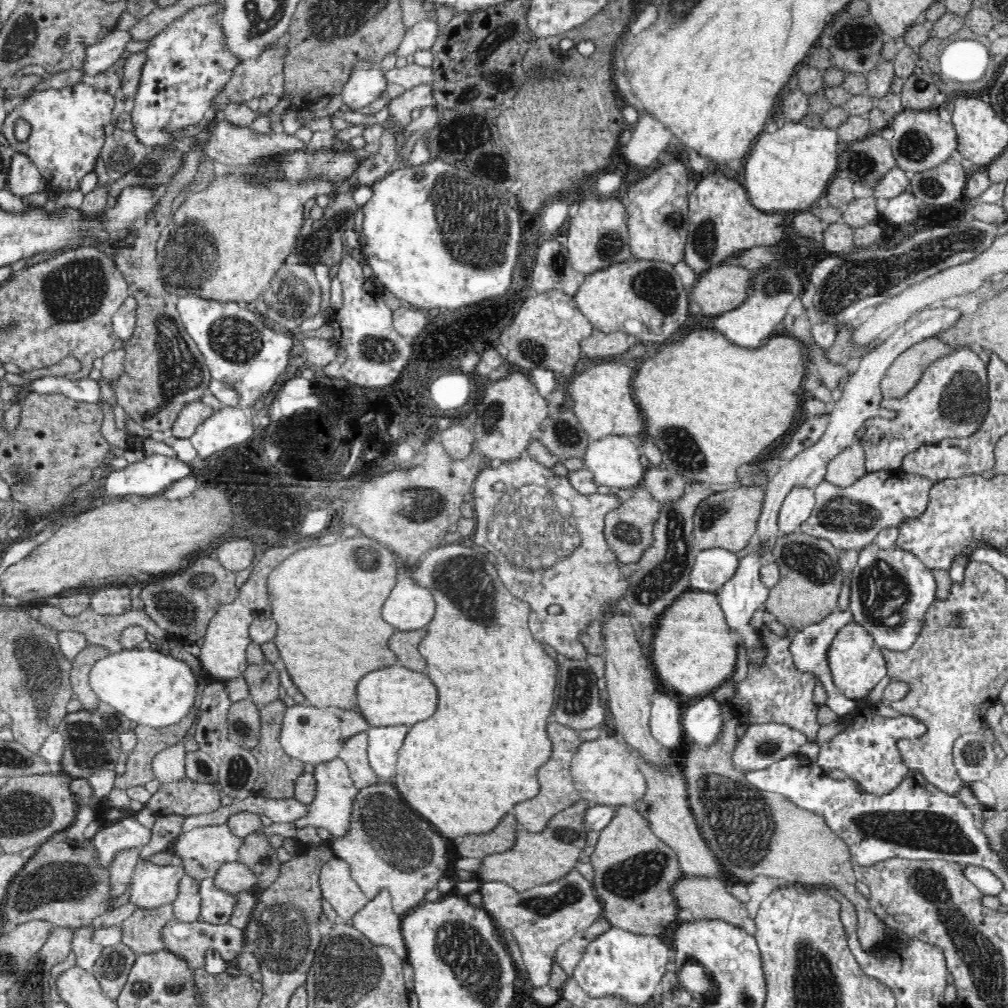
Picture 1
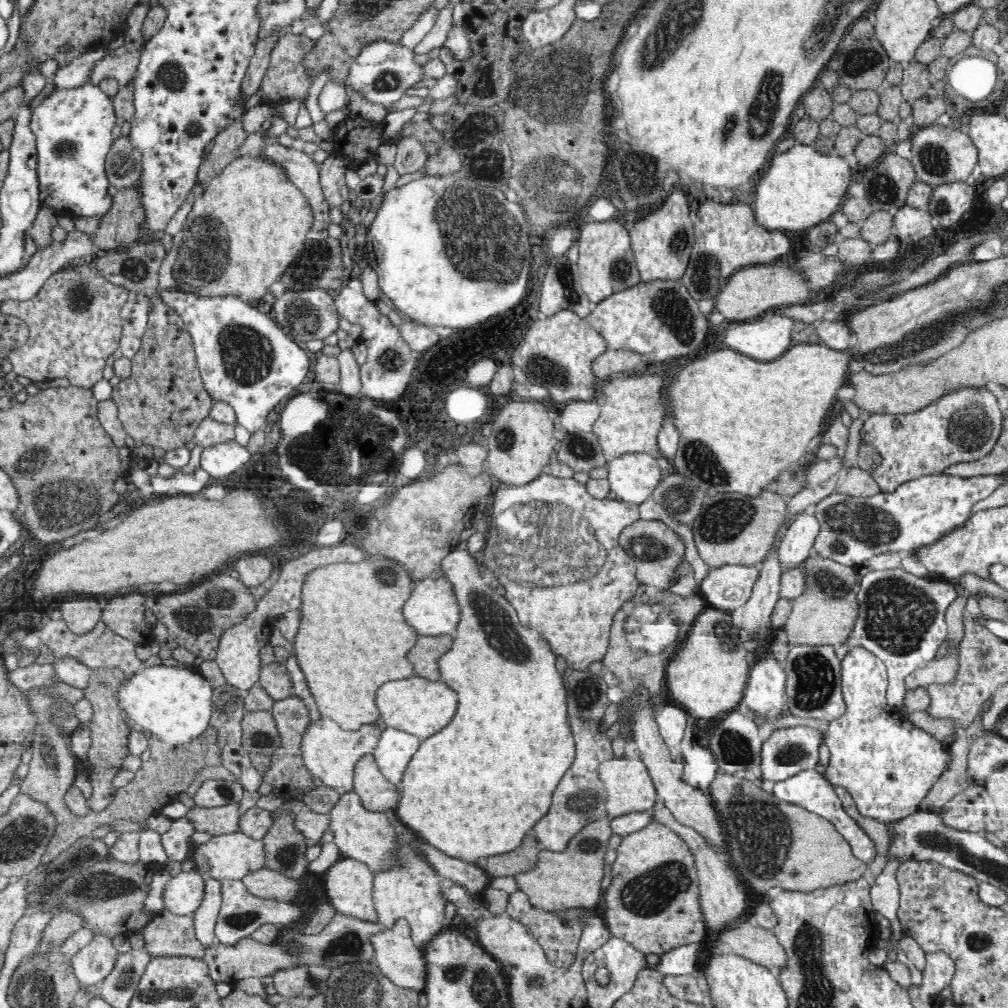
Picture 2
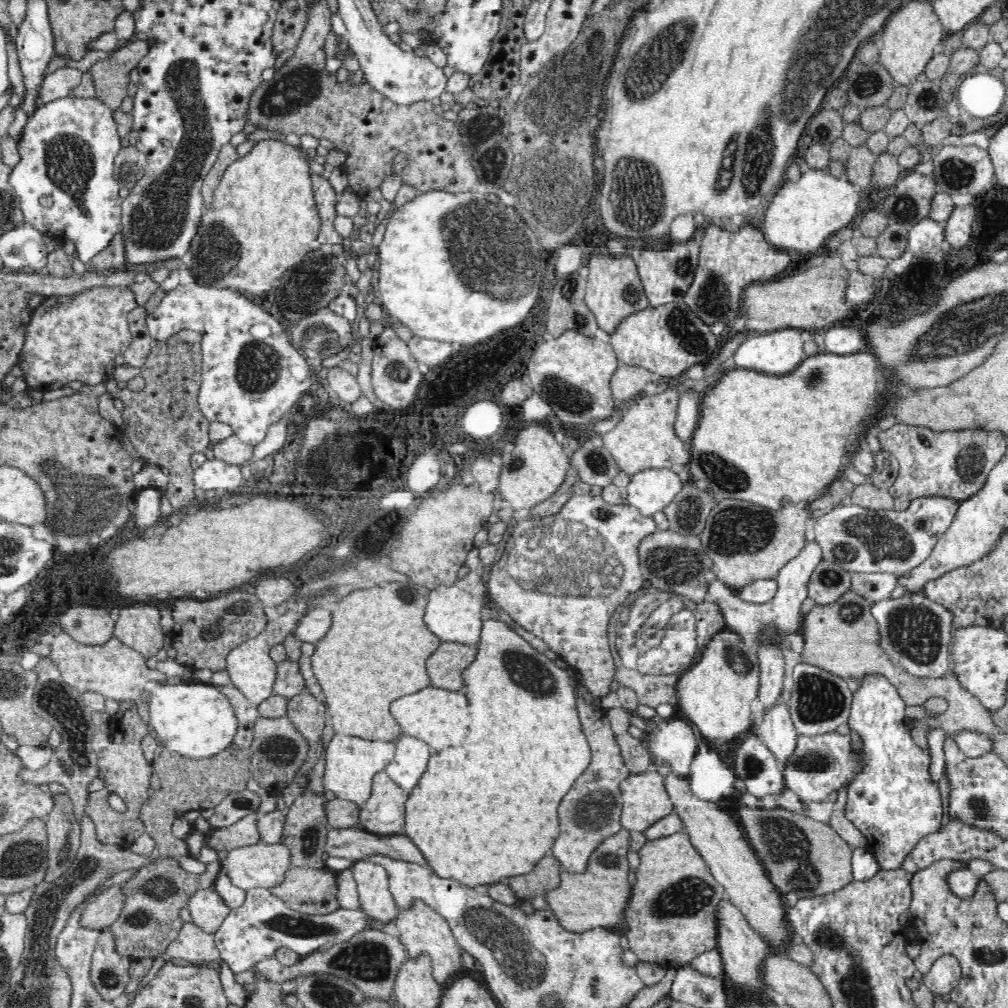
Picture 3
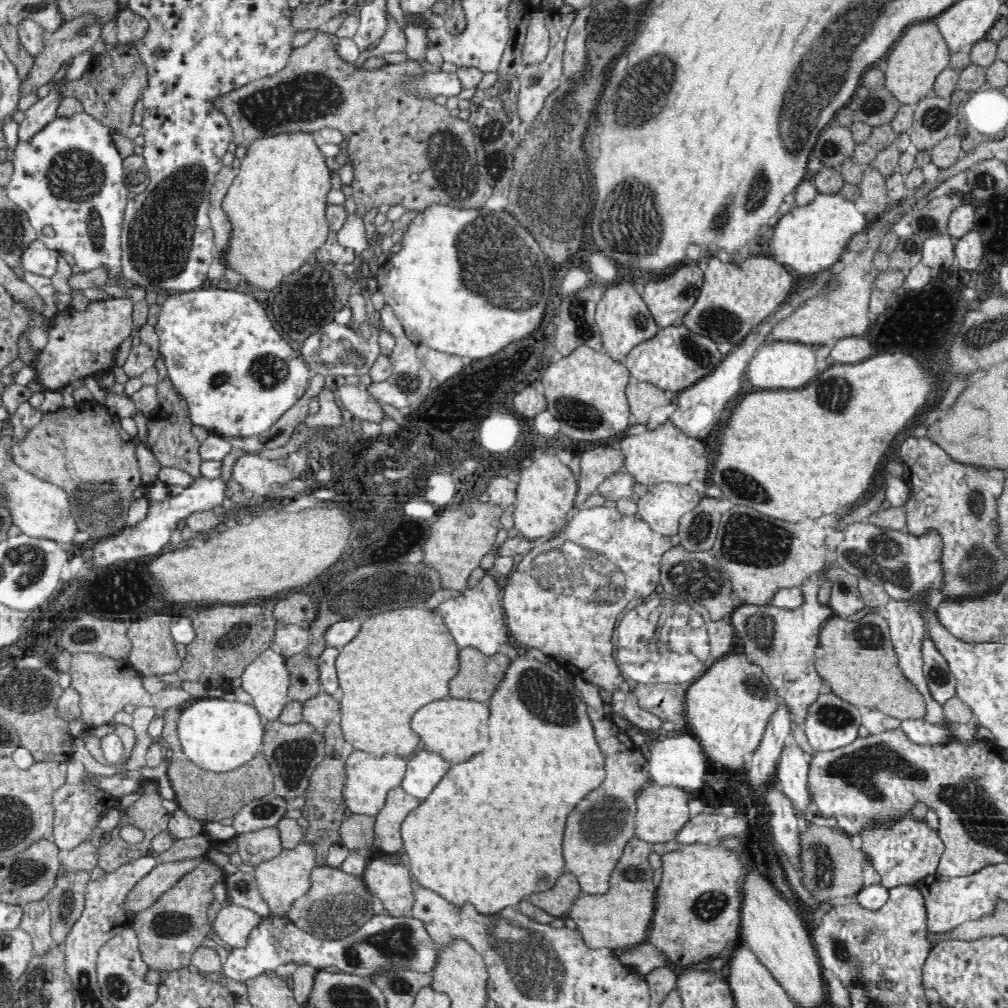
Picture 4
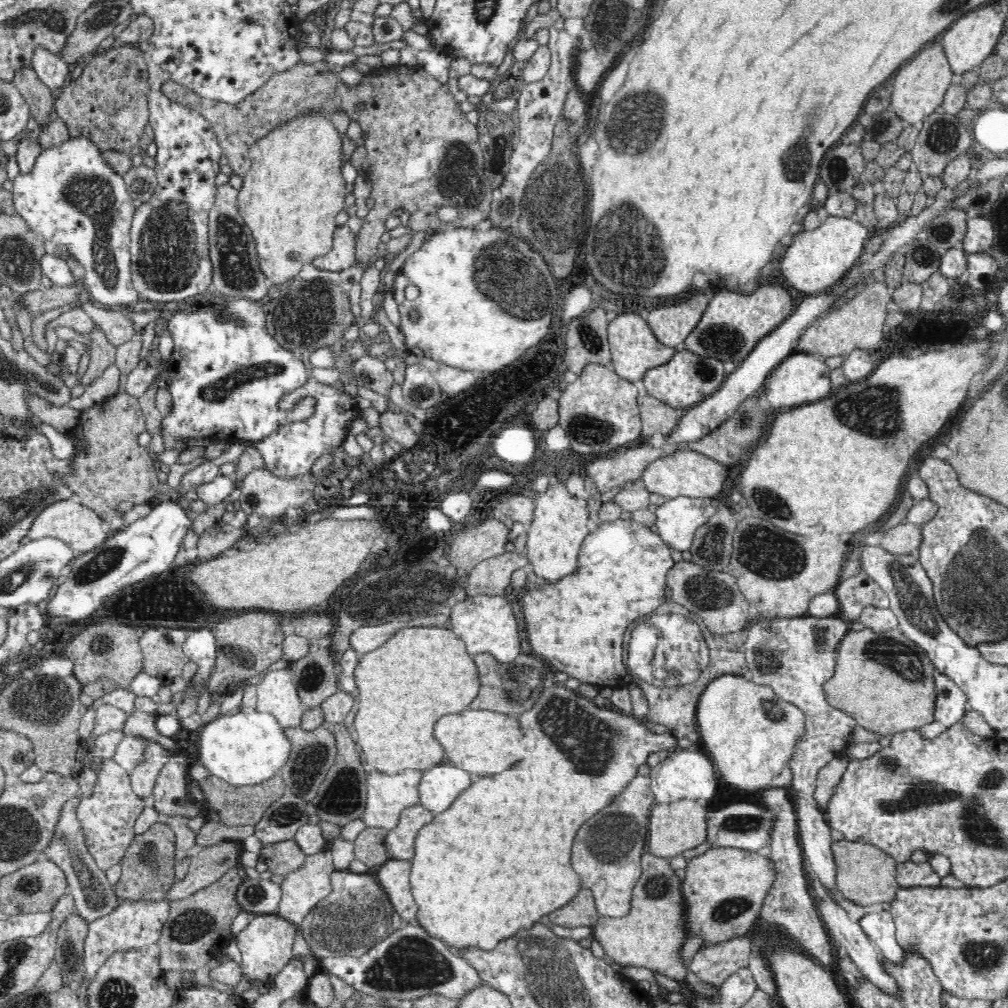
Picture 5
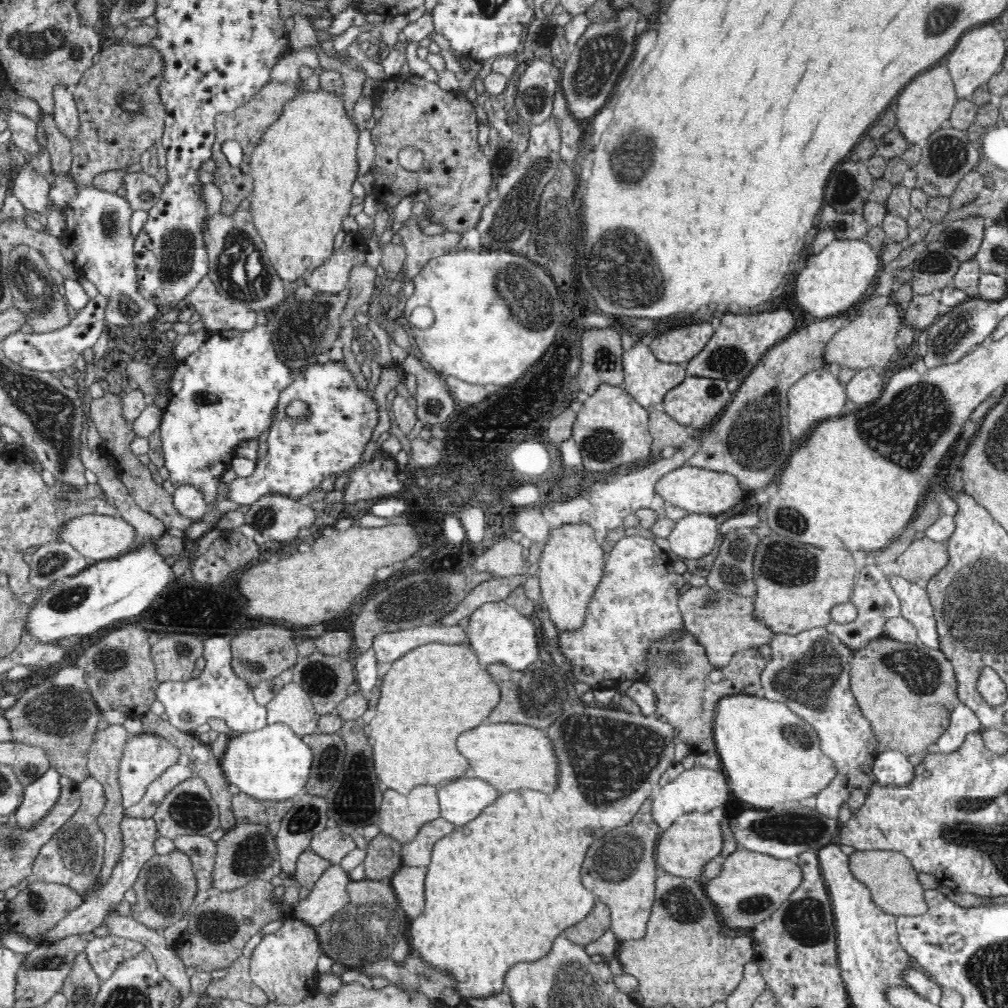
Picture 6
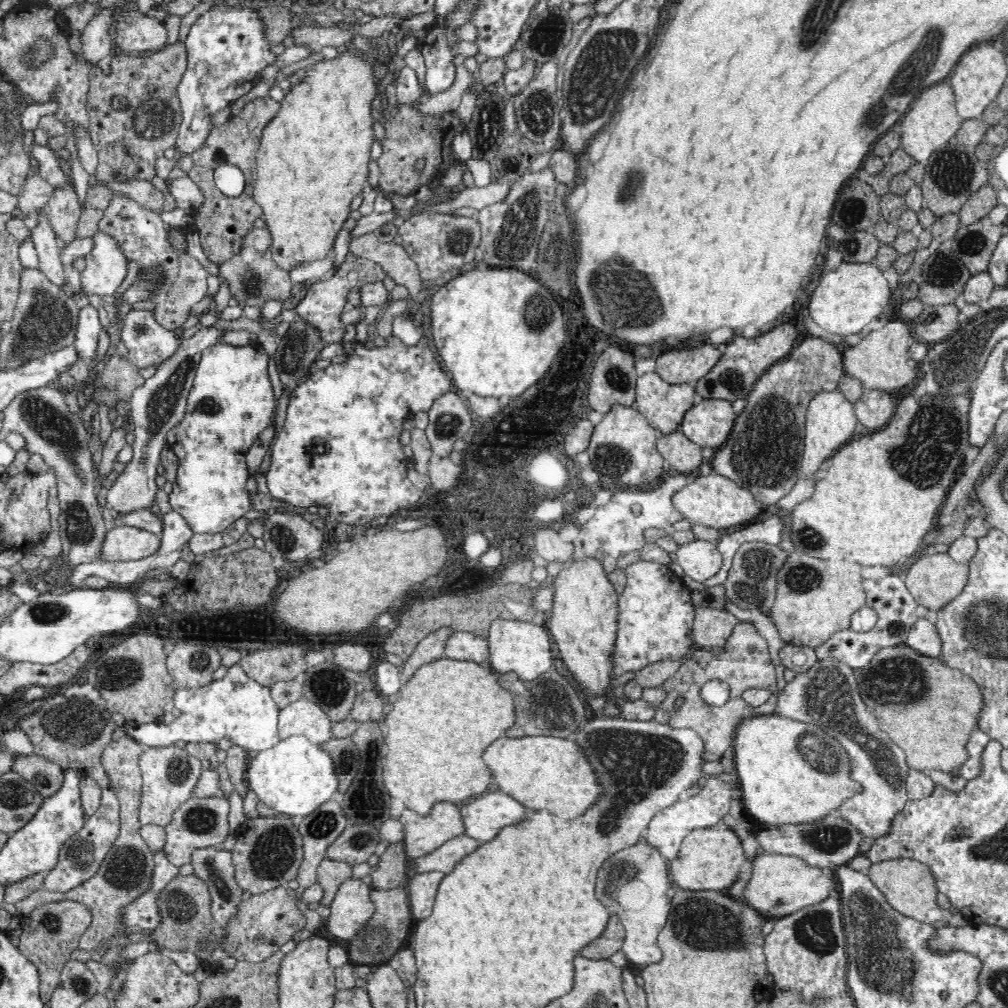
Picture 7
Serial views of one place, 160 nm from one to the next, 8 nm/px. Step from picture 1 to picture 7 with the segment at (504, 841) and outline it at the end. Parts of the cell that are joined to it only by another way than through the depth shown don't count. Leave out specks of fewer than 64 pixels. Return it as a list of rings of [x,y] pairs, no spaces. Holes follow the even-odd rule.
[[[610,912],[602,936],[590,942],[586,948],[582,948],[581,956],[589,957],[590,960],[608,960],[618,950],[622,950],[623,933],[622,923]]]

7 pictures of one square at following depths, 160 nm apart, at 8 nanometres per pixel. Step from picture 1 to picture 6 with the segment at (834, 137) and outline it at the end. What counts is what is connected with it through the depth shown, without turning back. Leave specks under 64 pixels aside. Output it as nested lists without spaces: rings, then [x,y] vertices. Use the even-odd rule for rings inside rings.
[[[836,240],[820,254],[812,254],[808,258],[806,270],[802,270],[796,278],[796,302],[815,318],[848,314],[867,298],[880,263],[880,257],[864,240]]]

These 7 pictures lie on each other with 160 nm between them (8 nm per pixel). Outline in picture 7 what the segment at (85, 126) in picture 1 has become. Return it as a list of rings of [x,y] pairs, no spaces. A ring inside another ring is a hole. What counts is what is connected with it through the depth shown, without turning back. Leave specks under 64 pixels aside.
[[[94,234],[94,250],[86,256],[86,268],[80,272],[80,287],[88,295],[114,297],[128,273],[128,261],[118,249],[114,237]],[[134,309],[123,311],[123,331],[116,333],[128,348],[128,360],[138,369],[153,366],[158,369],[169,357],[172,357],[181,341],[175,331],[160,326],[152,311]]]

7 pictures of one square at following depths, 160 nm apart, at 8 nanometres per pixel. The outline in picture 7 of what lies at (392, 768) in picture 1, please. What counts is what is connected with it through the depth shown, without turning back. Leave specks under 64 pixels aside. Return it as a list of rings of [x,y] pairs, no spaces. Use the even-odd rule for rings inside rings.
[[[494,789],[472,796],[457,806],[466,834],[479,842],[491,840],[503,825],[518,824],[528,811],[511,796]]]

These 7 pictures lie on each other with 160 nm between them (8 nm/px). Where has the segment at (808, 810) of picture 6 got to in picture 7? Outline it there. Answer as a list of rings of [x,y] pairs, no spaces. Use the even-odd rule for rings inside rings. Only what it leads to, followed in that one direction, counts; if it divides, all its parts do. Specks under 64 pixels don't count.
[[[834,812],[810,824],[784,824],[784,826],[757,822],[754,824],[756,828],[752,833],[760,843],[762,853],[798,857],[813,867],[836,868],[838,864],[847,864],[852,858],[858,856],[863,848],[861,831]]]

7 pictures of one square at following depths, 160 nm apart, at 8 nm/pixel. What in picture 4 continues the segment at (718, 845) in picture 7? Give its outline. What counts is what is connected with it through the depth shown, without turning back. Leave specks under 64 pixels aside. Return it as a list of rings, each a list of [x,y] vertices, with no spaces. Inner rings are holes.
[[[650,783],[639,790],[635,804],[631,810],[632,821],[635,823],[635,836],[651,845],[672,842],[677,838],[678,830],[682,830],[684,822],[692,815],[688,804],[688,793],[674,786],[660,786]]]

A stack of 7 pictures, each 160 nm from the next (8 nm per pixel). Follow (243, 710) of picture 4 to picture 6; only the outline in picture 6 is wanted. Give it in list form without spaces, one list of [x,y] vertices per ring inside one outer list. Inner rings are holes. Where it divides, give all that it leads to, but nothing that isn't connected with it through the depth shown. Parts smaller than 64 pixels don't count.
[[[283,723],[268,724],[265,728],[250,733],[234,733],[222,760],[223,775],[227,782],[237,786],[244,794],[260,800],[284,800],[304,792],[311,778],[313,749],[304,743]]]

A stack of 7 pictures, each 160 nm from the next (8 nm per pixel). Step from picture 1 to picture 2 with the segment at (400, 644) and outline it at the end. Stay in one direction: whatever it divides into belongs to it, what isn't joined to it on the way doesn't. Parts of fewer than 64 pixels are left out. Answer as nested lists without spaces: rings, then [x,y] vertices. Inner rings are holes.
[[[451,635],[419,636],[416,644],[408,650],[408,660],[414,667],[414,672],[428,680],[440,680],[438,658],[450,648]]]

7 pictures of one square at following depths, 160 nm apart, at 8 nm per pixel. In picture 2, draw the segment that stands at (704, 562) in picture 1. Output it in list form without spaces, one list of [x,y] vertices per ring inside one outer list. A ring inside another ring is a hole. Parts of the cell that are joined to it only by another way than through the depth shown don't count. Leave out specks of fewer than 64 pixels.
[[[724,564],[708,570],[697,594],[708,604],[730,612],[748,602],[756,578],[758,578],[756,566]]]

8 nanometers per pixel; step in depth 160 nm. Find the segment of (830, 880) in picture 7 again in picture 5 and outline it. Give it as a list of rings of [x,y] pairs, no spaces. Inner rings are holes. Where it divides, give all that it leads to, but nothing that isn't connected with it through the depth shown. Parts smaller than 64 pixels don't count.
[[[712,847],[706,854],[690,860],[686,868],[684,886],[679,885],[682,891],[682,903],[686,905],[684,913],[688,912],[688,932],[692,936],[700,934],[706,942],[724,943],[740,935],[749,935],[755,927],[766,894],[770,892],[776,880],[776,873],[772,861],[756,852],[744,851],[738,848]]]

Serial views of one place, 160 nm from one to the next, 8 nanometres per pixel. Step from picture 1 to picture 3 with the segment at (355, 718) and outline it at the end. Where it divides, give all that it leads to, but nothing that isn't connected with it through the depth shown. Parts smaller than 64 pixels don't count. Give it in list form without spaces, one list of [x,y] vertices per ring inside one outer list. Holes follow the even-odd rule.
[[[336,734],[328,744],[326,752],[326,774],[324,774],[325,791],[334,793],[337,798],[350,800],[359,807],[371,795],[371,786],[374,776],[387,768],[386,762],[395,756],[395,744],[389,741],[376,739],[363,740],[360,737]]]

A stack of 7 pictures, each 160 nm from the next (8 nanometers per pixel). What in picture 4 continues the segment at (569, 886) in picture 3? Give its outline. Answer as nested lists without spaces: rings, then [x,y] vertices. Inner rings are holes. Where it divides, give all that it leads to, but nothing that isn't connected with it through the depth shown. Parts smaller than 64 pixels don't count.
[[[636,836],[630,838],[612,874],[607,892],[589,894],[581,892],[571,901],[568,916],[574,920],[582,939],[590,948],[628,949],[646,942],[647,925],[654,916],[654,869],[648,858],[653,846]]]

